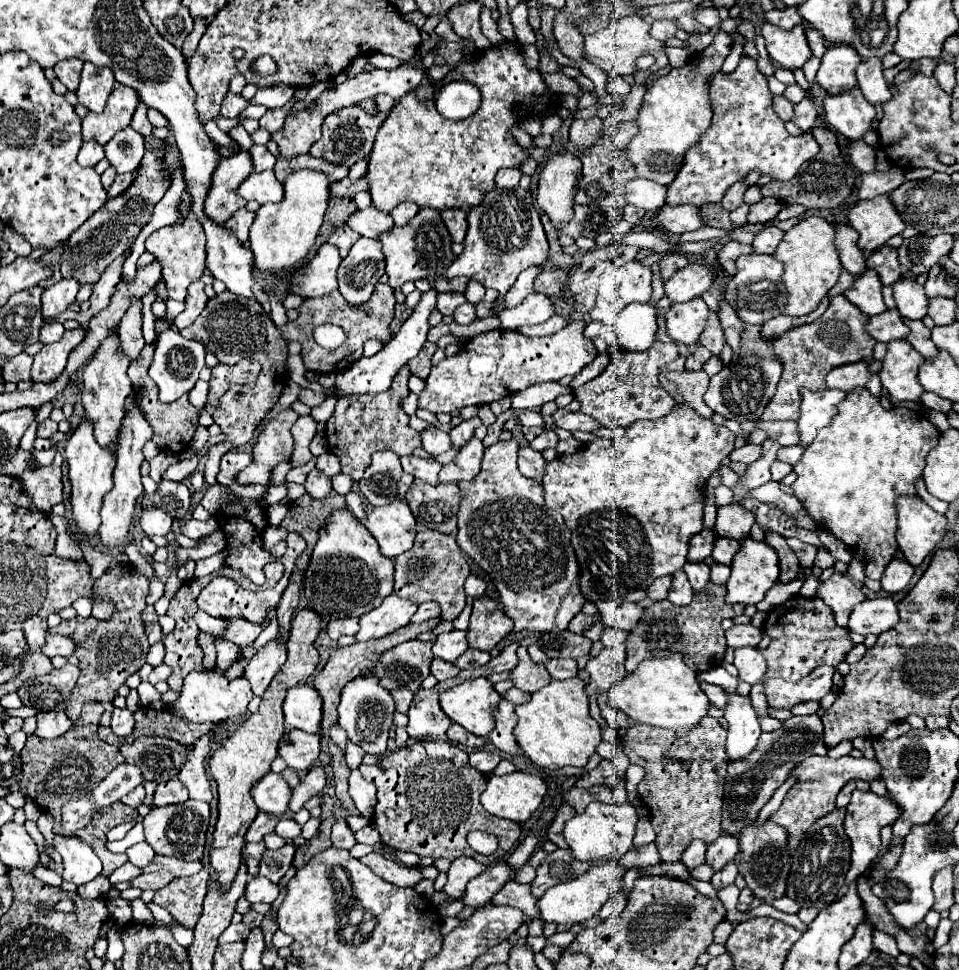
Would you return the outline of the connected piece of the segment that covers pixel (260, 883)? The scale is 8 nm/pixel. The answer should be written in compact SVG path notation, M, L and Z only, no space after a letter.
M255 877L251 879L251 883L247 881L245 887L245 899L253 905L253 903L273 903L279 895L279 889L275 883L267 881L265 877Z

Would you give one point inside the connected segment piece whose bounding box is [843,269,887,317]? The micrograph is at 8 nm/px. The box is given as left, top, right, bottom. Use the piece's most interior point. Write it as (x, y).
(865, 292)

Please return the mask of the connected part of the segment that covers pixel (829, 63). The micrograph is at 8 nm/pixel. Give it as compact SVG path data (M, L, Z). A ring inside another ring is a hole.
M829 45L815 79L827 93L843 93L857 85L855 69L861 61L851 45Z

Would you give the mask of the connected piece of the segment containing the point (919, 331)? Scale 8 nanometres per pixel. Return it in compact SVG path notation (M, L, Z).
M905 319L907 327L911 329L909 335L907 335L907 341L923 355L923 357L935 357L935 343L931 341L931 331L923 325L923 321L911 321L911 319Z

